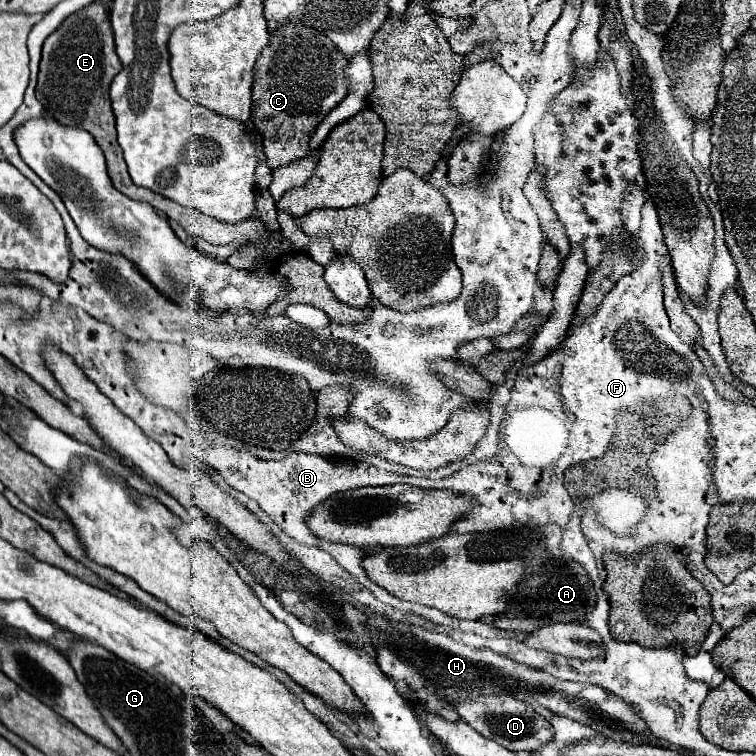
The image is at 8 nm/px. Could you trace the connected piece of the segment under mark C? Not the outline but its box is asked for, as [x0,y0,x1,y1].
[252,25,346,171]

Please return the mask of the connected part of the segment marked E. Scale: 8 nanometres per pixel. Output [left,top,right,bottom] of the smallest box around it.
[36,3,224,243]

